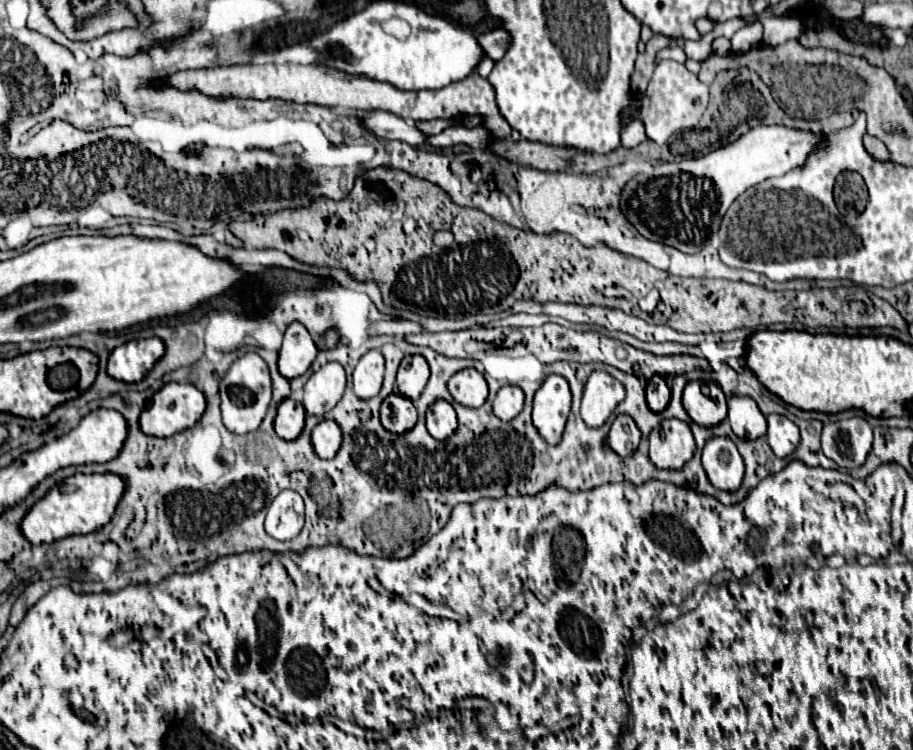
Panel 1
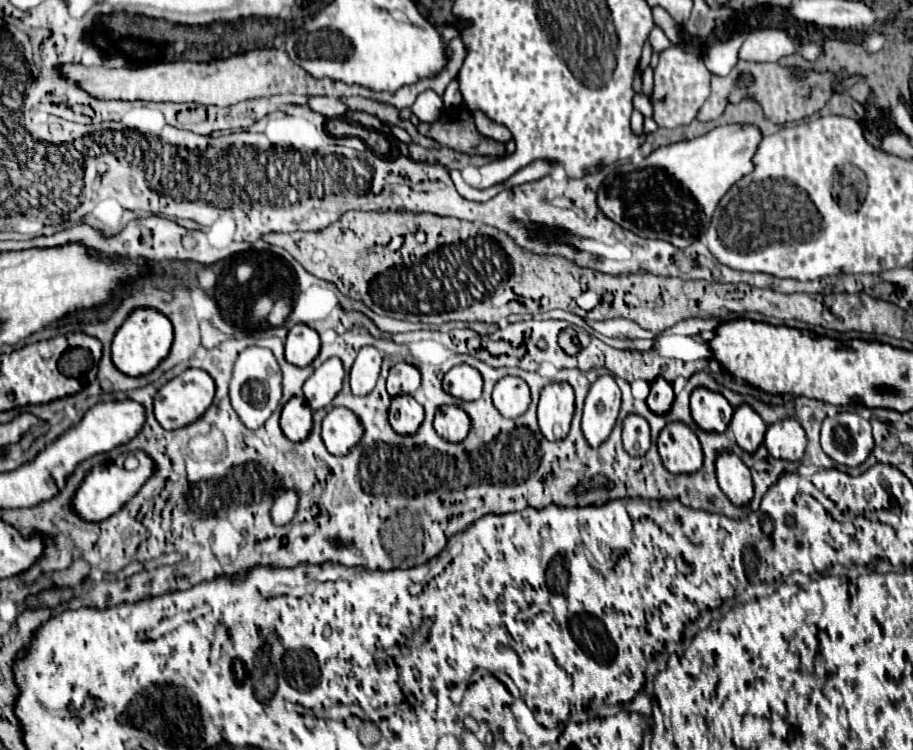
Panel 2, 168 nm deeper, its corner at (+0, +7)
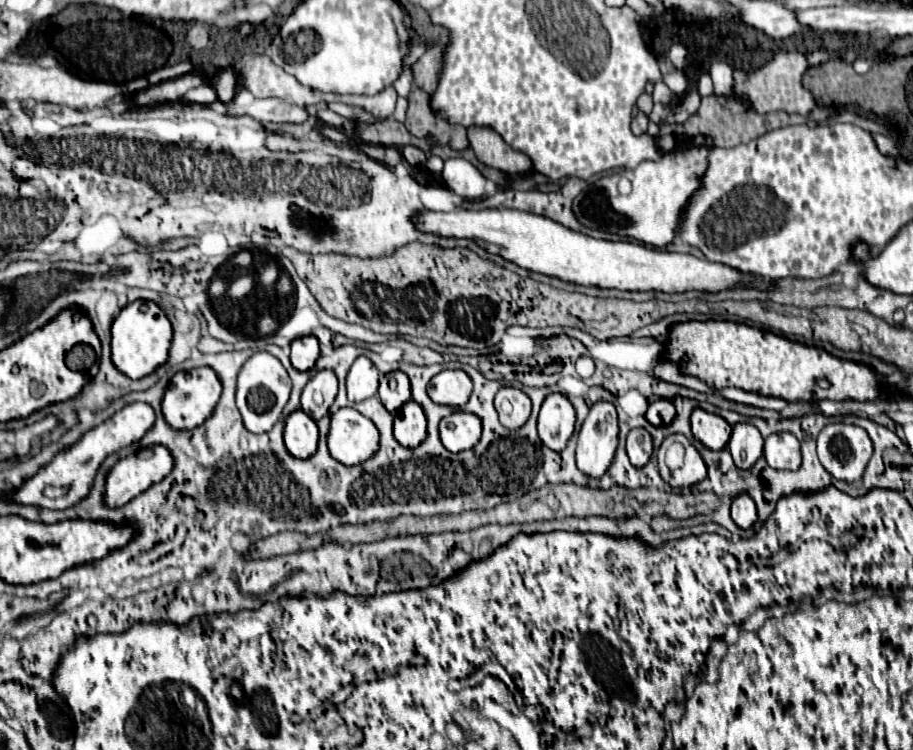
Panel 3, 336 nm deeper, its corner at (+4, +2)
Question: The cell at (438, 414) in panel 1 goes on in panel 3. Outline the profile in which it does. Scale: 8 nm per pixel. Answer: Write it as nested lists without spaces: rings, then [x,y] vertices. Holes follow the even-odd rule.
[[[457,411],[445,417],[439,425],[441,441],[451,453],[467,451],[479,443],[481,437],[481,421],[473,413]]]

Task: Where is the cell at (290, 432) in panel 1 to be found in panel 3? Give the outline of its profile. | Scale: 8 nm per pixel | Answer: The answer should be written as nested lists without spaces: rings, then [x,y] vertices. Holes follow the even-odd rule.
[[[301,409],[291,413],[285,425],[285,447],[297,459],[309,459],[317,451],[319,429]]]

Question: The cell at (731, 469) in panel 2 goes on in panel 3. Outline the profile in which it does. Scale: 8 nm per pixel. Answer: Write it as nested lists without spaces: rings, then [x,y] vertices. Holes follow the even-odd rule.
[[[739,495],[737,499],[733,499],[731,517],[739,529],[749,529],[757,521],[757,509],[753,499],[749,495]]]

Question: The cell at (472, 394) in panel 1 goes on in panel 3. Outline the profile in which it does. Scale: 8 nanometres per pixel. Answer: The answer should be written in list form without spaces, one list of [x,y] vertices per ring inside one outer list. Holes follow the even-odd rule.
[[[445,369],[437,373],[427,385],[427,393],[435,403],[449,405],[455,409],[463,407],[469,401],[471,389],[473,389],[473,381],[461,369]]]

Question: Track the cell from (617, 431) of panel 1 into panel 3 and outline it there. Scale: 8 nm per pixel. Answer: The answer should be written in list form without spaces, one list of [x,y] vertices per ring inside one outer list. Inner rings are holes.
[[[631,429],[627,435],[627,453],[635,467],[645,467],[653,455],[653,439],[645,429]]]

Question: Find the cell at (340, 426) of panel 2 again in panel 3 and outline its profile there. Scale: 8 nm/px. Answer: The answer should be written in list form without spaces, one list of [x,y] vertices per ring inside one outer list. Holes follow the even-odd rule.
[[[351,407],[339,409],[331,417],[329,453],[343,465],[359,465],[379,449],[379,429],[367,417]]]

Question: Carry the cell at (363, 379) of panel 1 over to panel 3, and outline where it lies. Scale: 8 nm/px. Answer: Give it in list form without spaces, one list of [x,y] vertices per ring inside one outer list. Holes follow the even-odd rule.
[[[367,357],[355,359],[355,363],[349,369],[347,375],[347,395],[349,401],[359,403],[363,399],[369,399],[377,393],[379,381],[377,381],[377,369]]]

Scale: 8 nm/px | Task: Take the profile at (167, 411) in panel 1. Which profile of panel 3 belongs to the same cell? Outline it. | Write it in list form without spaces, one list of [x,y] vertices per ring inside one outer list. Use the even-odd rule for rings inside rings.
[[[197,367],[191,371],[179,371],[163,397],[163,415],[173,429],[195,429],[203,425],[207,417],[211,417],[221,395],[221,381],[211,367]]]

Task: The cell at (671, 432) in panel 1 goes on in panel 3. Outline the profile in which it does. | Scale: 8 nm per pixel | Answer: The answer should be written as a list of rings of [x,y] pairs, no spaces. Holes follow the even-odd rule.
[[[671,435],[671,437],[667,437],[667,439],[663,441],[663,445],[661,445],[661,449],[659,449],[657,461],[659,461],[659,471],[661,471],[663,481],[669,483],[671,487],[679,487],[679,489],[691,487],[691,485],[697,485],[699,481],[703,481],[703,477],[707,477],[707,465],[705,465],[705,461],[703,461],[701,455],[697,453],[697,449],[687,441],[685,435]],[[673,441],[679,441],[679,443],[683,443],[683,447],[685,447],[685,463],[683,463],[683,467],[679,467],[679,469],[669,469],[669,467],[665,465],[665,461],[663,461],[665,449],[667,449],[667,445],[673,443]]]

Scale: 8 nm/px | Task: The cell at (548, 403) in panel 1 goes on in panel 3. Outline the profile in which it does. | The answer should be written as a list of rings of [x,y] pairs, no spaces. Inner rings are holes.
[[[551,393],[541,405],[539,411],[539,437],[541,441],[553,449],[563,451],[567,447],[569,437],[575,431],[575,409],[569,399],[561,393]]]

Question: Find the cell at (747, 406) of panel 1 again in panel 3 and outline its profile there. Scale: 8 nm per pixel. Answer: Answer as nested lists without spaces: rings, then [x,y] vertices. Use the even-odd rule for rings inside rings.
[[[737,423],[729,439],[729,451],[739,469],[749,469],[763,455],[763,437],[761,433],[747,423]]]

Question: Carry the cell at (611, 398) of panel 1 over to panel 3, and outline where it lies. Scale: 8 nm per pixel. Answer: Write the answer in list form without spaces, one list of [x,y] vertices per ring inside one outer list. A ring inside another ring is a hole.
[[[613,403],[593,405],[577,439],[577,467],[587,477],[599,479],[609,469],[617,451],[617,411]]]

